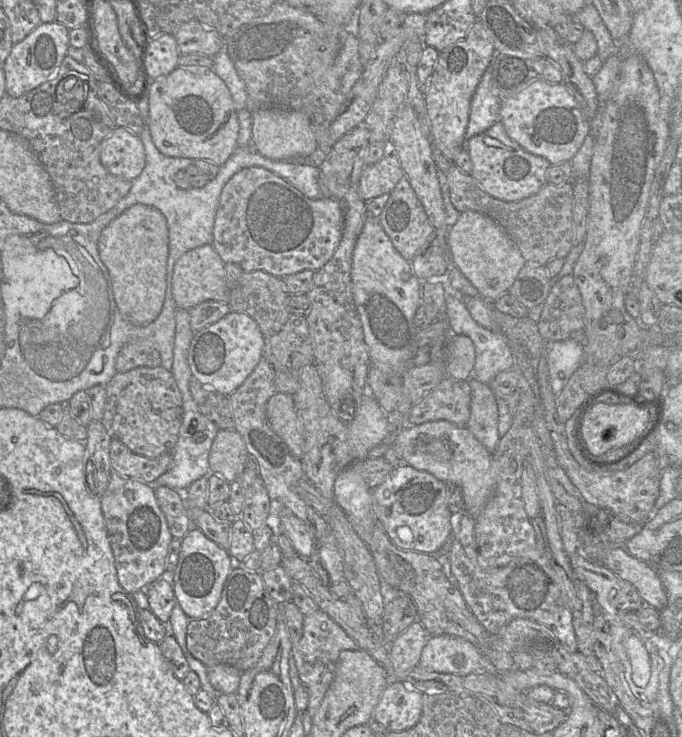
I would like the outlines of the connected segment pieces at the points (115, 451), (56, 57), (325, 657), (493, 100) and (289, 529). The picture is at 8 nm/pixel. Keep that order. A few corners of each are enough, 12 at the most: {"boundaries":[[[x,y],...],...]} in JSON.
{"boundaries":[[[116,439],[110,443],[112,472],[153,483],[172,466],[171,454],[147,458]],[[42,22],[2,64],[6,94],[49,80],[68,55],[69,29]],[[323,610],[292,646],[312,717],[343,650],[360,649]],[[488,67],[471,98],[465,142],[499,121]],[[289,509],[279,512],[280,531],[296,553],[309,556],[315,537]]]}

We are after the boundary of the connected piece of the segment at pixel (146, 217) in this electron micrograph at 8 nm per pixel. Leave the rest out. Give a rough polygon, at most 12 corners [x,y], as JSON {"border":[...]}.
{"border":[[136,204],[98,240],[118,310],[143,326],[160,315],[169,232]]}

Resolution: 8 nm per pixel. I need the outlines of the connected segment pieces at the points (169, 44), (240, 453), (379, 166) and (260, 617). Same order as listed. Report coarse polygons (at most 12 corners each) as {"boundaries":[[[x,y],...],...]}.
{"boundaries":[[[173,34],[151,38],[145,56],[155,80],[178,66]],[[219,430],[211,473],[229,484],[245,470],[248,452],[236,430]],[[385,154],[360,175],[363,201],[389,194],[404,175],[397,155]],[[233,568],[218,605],[190,619],[206,667],[262,656],[279,603],[261,573]]]}

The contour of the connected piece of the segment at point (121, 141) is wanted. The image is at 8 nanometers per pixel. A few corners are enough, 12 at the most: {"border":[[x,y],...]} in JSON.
{"border":[[116,127],[101,143],[112,175],[133,181],[145,166],[144,145]]}

